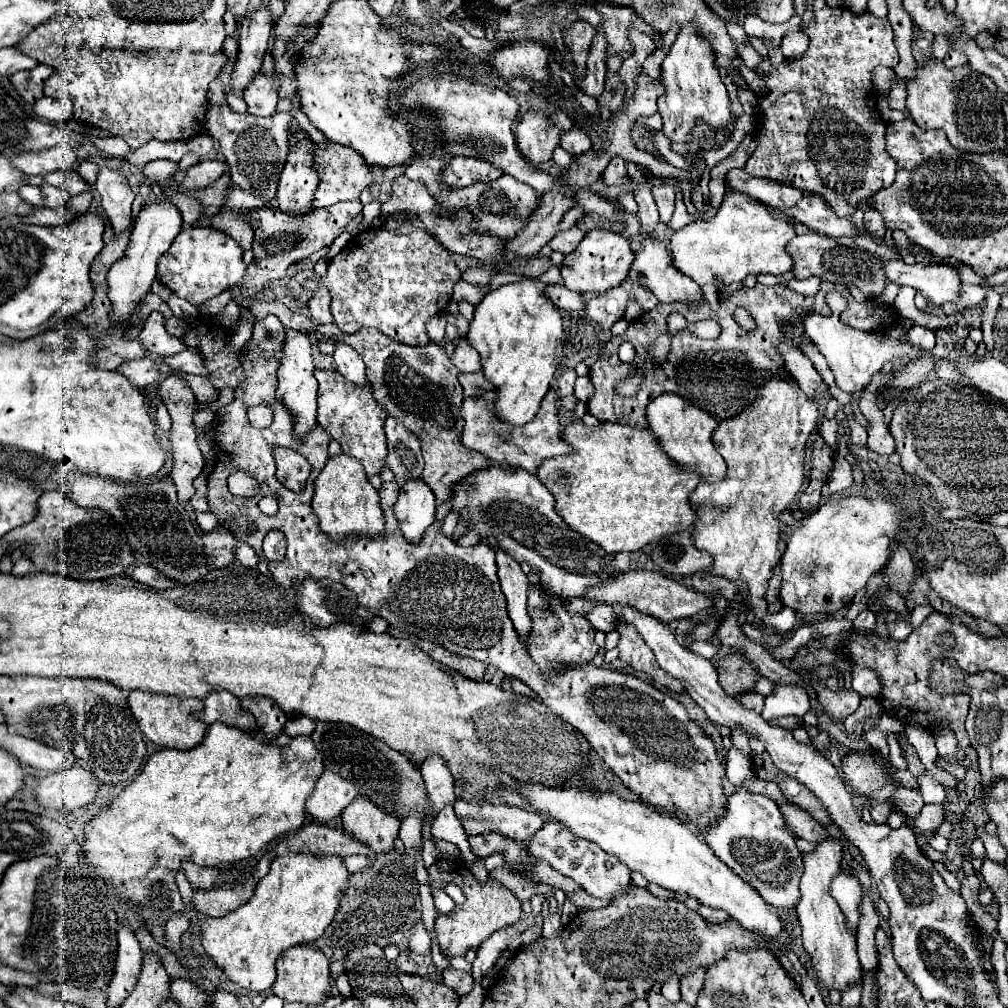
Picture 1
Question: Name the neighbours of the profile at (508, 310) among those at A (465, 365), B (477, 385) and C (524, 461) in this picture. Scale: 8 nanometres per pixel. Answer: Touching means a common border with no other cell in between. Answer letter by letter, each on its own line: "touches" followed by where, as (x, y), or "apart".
A: touches (476, 352)
B: touches (488, 380)
C: touches (517, 424)

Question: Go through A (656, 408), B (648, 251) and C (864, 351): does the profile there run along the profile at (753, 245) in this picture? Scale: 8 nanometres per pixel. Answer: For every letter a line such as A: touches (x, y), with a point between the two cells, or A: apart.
A: apart
B: touches (676, 268)
C: apart

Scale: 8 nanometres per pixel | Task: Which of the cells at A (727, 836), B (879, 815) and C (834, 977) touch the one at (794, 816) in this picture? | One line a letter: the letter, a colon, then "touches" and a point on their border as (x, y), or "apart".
A: touches (783, 821)
B: apart
C: touches (823, 839)

